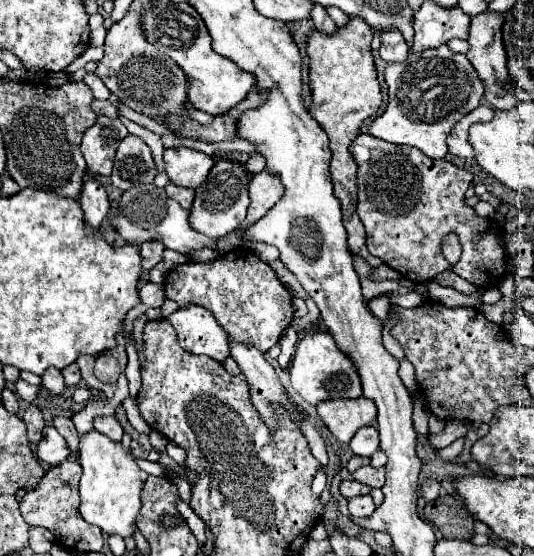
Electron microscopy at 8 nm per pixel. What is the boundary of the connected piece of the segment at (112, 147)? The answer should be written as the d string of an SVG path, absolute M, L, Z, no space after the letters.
M98 116L96 124L84 132L84 138L80 144L88 170L94 174L110 176L114 152L126 134L128 134L126 126L120 120Z

